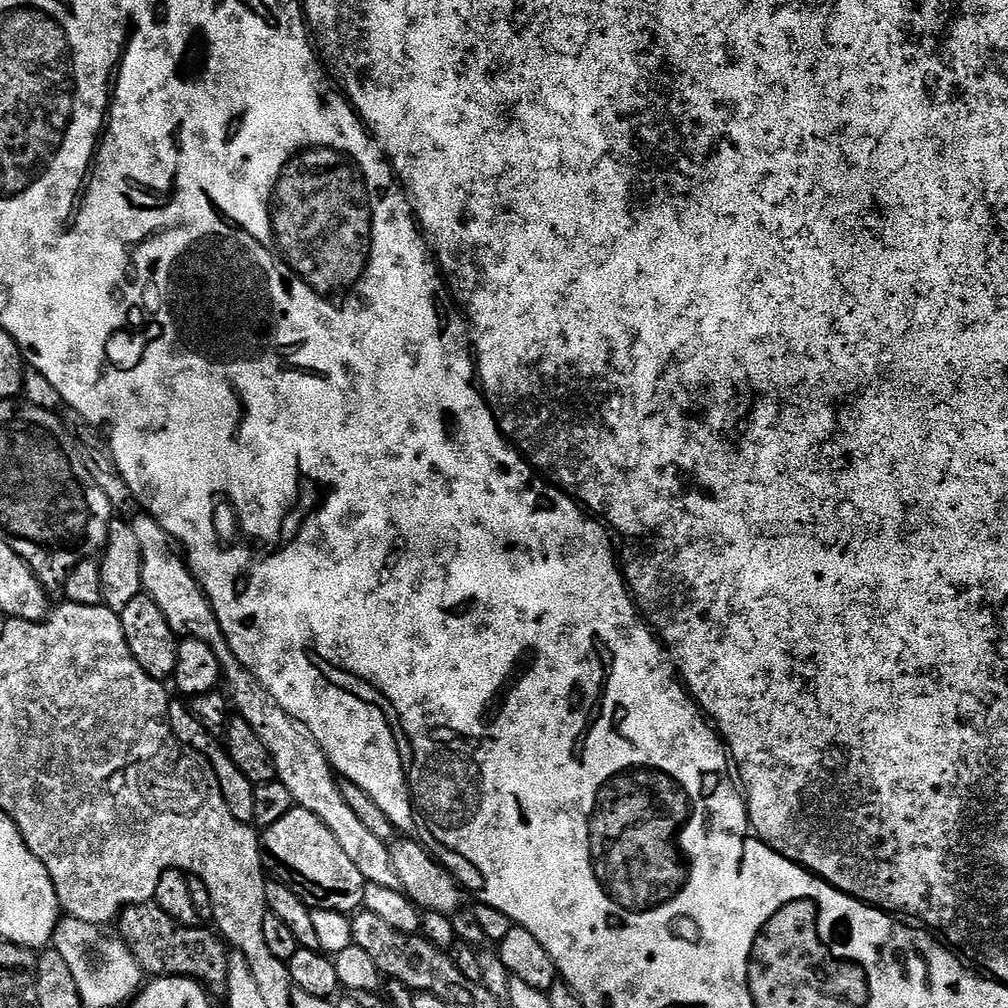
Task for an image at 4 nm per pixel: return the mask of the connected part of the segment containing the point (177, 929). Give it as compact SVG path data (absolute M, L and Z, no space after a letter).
M155 901L150 903L136 904L134 907L125 908L123 912L120 913L116 926L119 926L120 932L118 932L121 940L128 946L131 953L134 954L134 958L138 959L138 964L141 969L151 977L159 978L162 976L188 976L191 980L196 980L199 984L204 985L205 988L209 990L215 990L215 988L223 989L228 982L228 957L230 955L230 948L227 943L215 931L207 932L206 929L200 928L201 926L193 926L190 924L180 924L174 918L170 918L170 914L166 914L166 910L162 910L158 907Z

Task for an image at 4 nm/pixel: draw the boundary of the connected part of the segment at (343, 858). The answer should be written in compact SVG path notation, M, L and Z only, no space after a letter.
M293 806L274 826L263 829L260 836L260 857L265 869L282 881L306 906L313 910L334 910L352 914L363 905L366 881L358 866L338 846L338 838L330 834L326 822L310 810Z

